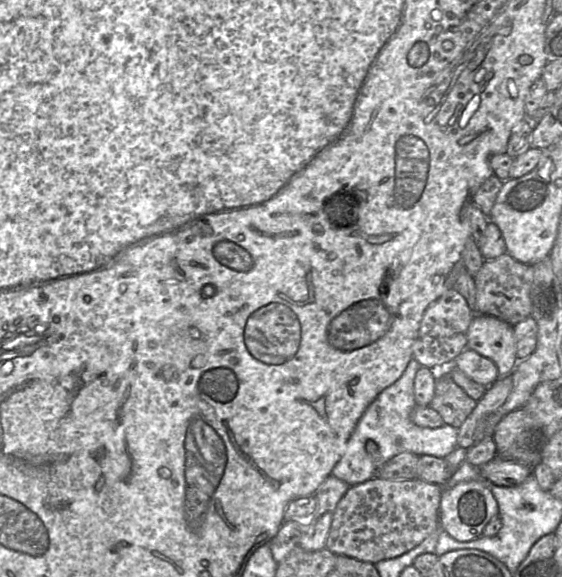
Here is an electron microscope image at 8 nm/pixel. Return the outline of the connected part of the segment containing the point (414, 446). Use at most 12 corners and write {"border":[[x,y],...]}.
{"border":[[412,358],[366,408],[331,472],[354,486],[400,453],[445,458],[459,428],[421,427]]}

